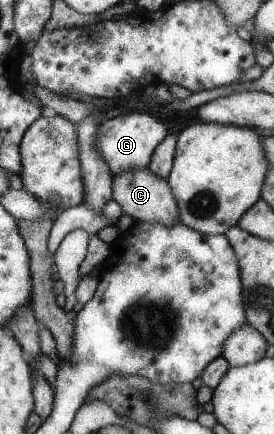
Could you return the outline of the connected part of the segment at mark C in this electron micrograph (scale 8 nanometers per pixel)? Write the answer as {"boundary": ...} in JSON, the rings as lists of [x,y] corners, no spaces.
{"boundary":[[[149,165],[115,173],[111,177],[112,199],[121,207],[123,214],[134,222],[178,224],[178,205],[165,179],[155,175]]]}

